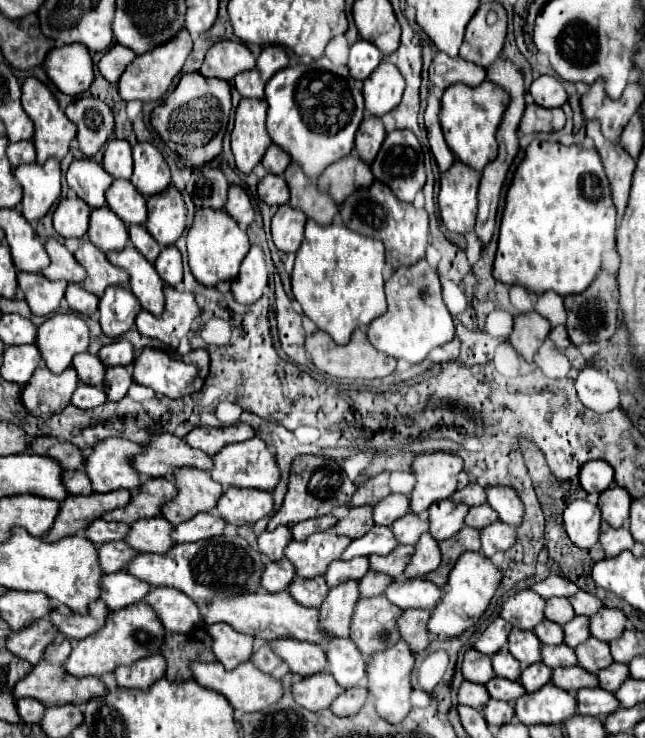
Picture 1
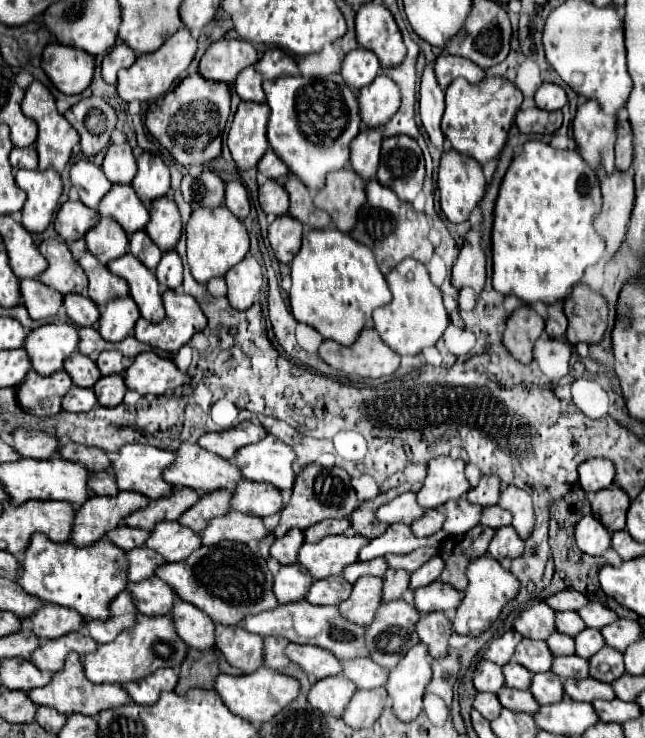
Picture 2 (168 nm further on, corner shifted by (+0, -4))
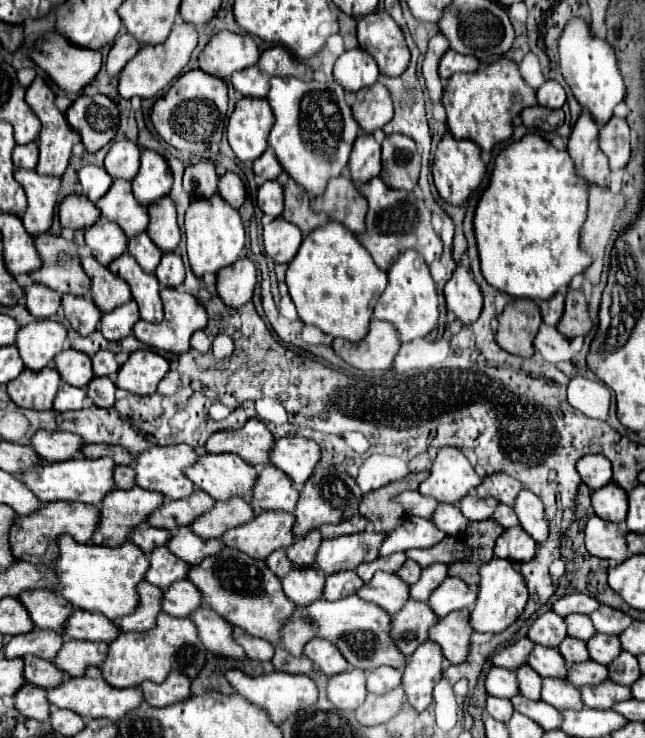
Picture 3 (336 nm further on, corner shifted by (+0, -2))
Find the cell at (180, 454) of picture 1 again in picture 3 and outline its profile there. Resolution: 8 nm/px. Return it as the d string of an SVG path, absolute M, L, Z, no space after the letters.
M202 454L184 474L214 500L226 500L230 496L248 498L254 486L254 468L236 454Z

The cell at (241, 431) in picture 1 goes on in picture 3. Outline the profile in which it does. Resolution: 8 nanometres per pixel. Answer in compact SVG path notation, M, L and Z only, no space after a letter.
M250 418L238 430L220 430L214 432L206 442L206 452L210 454L238 454L244 462L268 464L268 452L274 444L274 436L266 428L266 424L258 418Z

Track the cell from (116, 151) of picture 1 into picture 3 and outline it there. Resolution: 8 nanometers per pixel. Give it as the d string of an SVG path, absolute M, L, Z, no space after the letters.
M116 140L106 154L104 168L112 178L132 180L140 168L140 148L130 140Z

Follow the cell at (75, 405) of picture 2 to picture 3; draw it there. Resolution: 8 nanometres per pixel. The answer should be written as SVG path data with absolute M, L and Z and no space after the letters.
M62 384L62 390L58 392L54 400L54 410L56 412L66 412L66 410L80 410L86 398L84 388L74 388L70 384Z

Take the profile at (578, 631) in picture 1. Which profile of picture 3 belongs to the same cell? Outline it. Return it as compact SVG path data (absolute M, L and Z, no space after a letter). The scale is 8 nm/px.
M594 634L594 638L590 638L586 646L590 658L600 664L610 664L610 660L614 660L614 656L622 652L622 646L614 634Z

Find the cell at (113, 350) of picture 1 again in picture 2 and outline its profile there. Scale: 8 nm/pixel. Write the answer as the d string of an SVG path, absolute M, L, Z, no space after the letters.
M118 350L112 352L102 352L96 360L96 366L100 368L102 376L110 376L110 374L122 374L124 372L124 360L122 354Z

